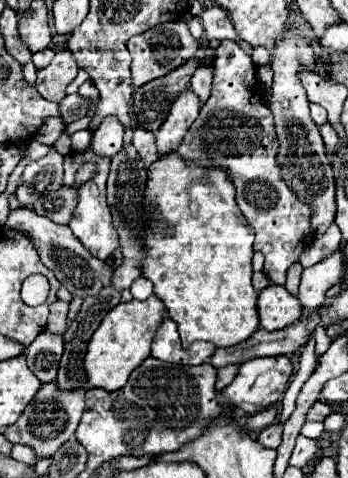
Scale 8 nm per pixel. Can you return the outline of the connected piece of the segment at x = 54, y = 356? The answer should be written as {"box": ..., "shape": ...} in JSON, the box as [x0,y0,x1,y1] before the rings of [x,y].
{"box":[27,331,63,383],"shape":[[[41,331],[37,339],[27,347],[27,367],[37,375],[41,383],[51,383],[57,377],[59,361],[63,355],[63,335]]]}

